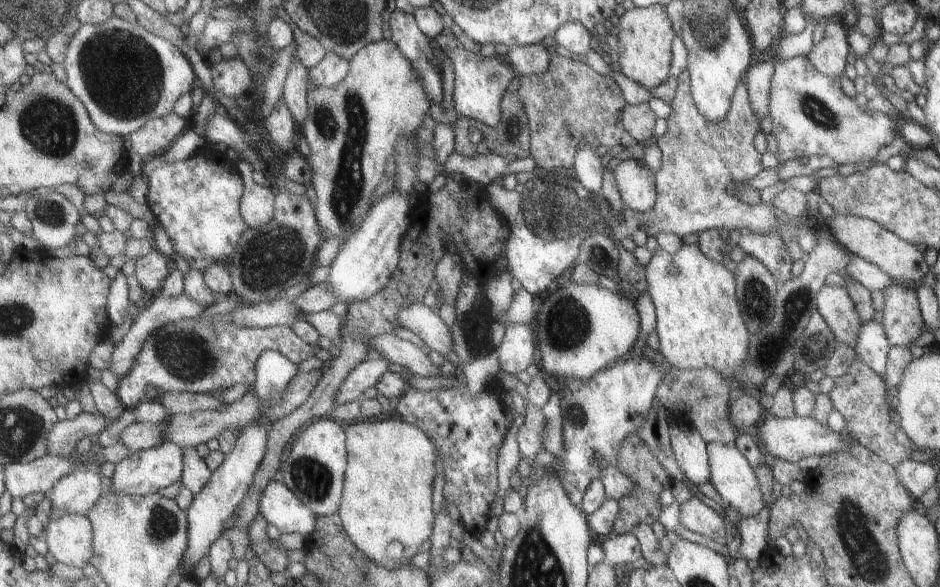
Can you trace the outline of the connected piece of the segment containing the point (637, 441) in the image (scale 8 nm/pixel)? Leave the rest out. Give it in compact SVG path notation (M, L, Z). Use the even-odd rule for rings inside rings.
M637 432L625 436L616 456L616 463L618 470L634 485L629 494L618 500L619 512L616 521L613 523L612 534L622 535L623 533L631 533L638 524L645 523L651 526L658 520L661 511L664 510L659 502L659 493L669 485L670 477Z

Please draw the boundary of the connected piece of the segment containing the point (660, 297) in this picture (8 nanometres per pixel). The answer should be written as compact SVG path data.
M683 242L678 252L669 254L658 247L648 264L643 266L647 290L645 291L655 309L654 333L659 341L659 351L664 359L676 369L712 368L725 377L744 362L748 353L749 331L742 319L736 301L735 276L720 261L707 258L697 244Z

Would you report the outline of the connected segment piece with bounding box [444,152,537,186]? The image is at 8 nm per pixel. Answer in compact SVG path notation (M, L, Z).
M495 153L485 155L462 156L462 154L452 154L450 159L444 164L446 173L463 175L466 180L488 186L497 177L508 174L520 173L521 171L536 172L535 159L527 158L508 161Z

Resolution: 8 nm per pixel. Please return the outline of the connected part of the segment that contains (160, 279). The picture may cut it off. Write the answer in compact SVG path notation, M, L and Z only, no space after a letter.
M157 249L138 260L135 276L148 296L160 293L164 282L170 277L173 265L173 259L166 257Z

